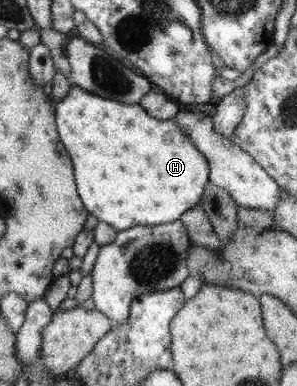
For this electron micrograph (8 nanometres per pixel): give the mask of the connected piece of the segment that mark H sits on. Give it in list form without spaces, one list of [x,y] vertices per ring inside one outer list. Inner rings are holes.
[[[73,86],[71,90],[54,106],[56,129],[59,133],[60,141],[70,154],[70,159],[74,168],[74,181],[77,187],[77,194],[82,200],[83,206],[88,214],[92,214],[101,222],[107,223],[116,231],[127,230],[139,225],[160,225],[180,220],[181,215],[189,210],[189,207],[199,204],[203,189],[209,180],[209,163],[206,158],[197,150],[197,147],[190,141],[188,134],[180,128],[174,121],[157,120],[151,118],[140,104],[125,104],[115,102],[113,99],[101,98],[92,92],[83,90],[81,87]]]

